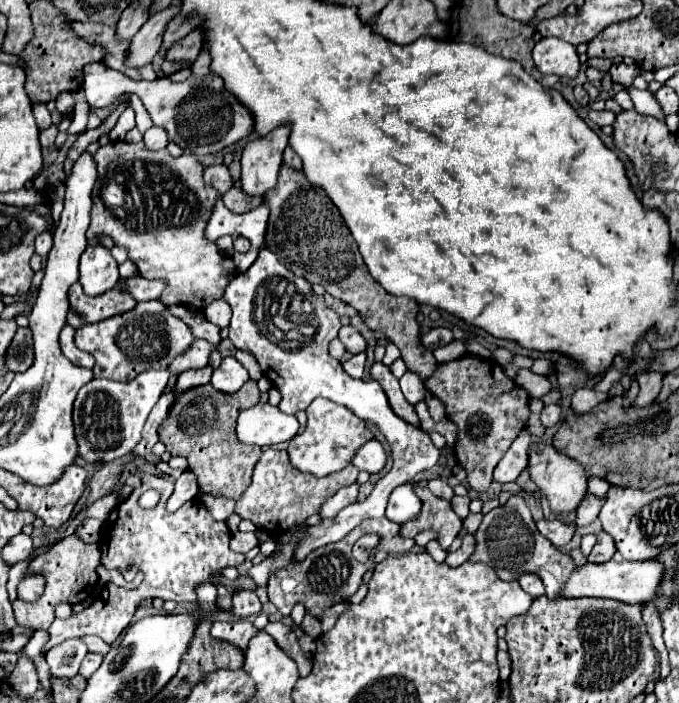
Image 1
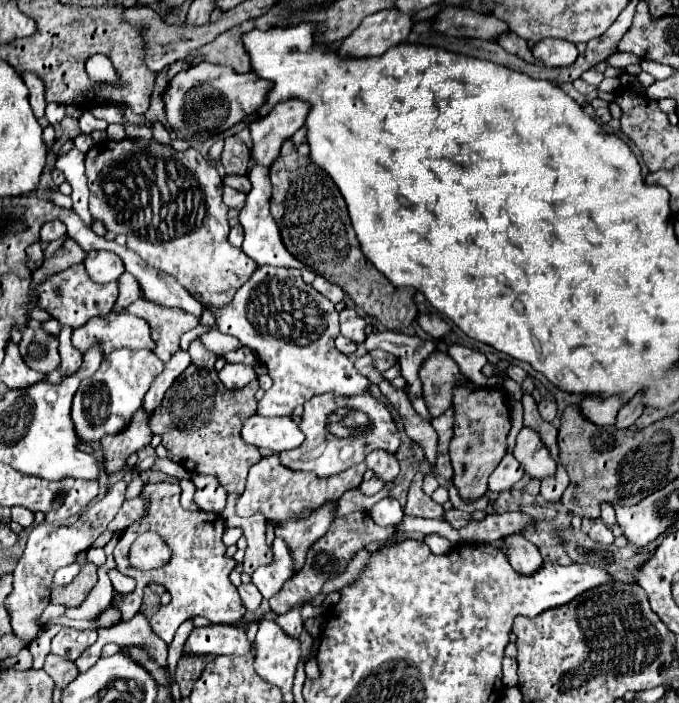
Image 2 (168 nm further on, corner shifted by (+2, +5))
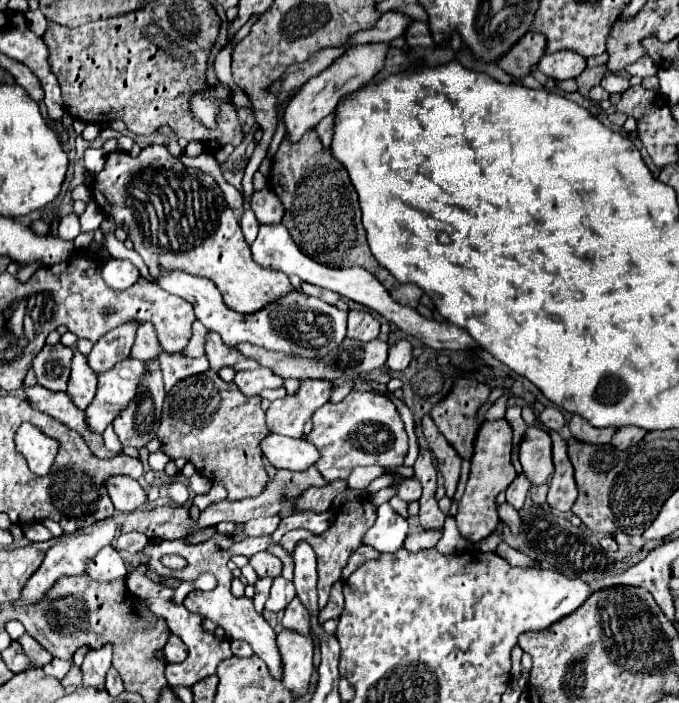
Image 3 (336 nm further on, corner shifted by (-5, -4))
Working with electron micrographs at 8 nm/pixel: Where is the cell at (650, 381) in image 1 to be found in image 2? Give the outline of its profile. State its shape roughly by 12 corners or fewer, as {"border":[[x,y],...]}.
{"border":[[641,396],[619,410],[615,426],[631,428],[643,412]]}

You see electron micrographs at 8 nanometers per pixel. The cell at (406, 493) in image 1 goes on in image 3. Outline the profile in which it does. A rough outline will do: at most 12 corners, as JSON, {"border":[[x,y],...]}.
{"border":[[388,503],[364,543],[394,553],[408,535],[408,521]]}

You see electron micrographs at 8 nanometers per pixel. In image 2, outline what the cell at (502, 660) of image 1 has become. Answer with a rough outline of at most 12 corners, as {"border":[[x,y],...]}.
{"border":[[503,660],[503,684],[517,686],[517,662]]}

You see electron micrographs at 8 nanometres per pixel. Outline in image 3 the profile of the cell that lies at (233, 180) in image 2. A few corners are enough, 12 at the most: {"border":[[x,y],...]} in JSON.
{"border":[[270,189],[254,191],[250,207],[260,223],[280,223],[280,199]]}

